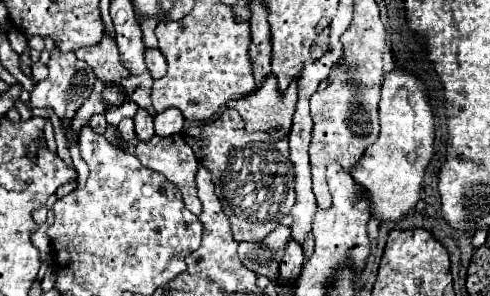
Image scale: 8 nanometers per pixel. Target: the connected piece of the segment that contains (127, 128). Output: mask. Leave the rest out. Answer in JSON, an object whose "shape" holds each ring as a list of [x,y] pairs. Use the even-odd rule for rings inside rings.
{"shape":[[[122,119],[120,125],[118,125],[118,133],[120,133],[120,139],[124,139],[124,141],[134,139],[136,135],[134,135],[134,123],[132,123],[132,119]]]}

